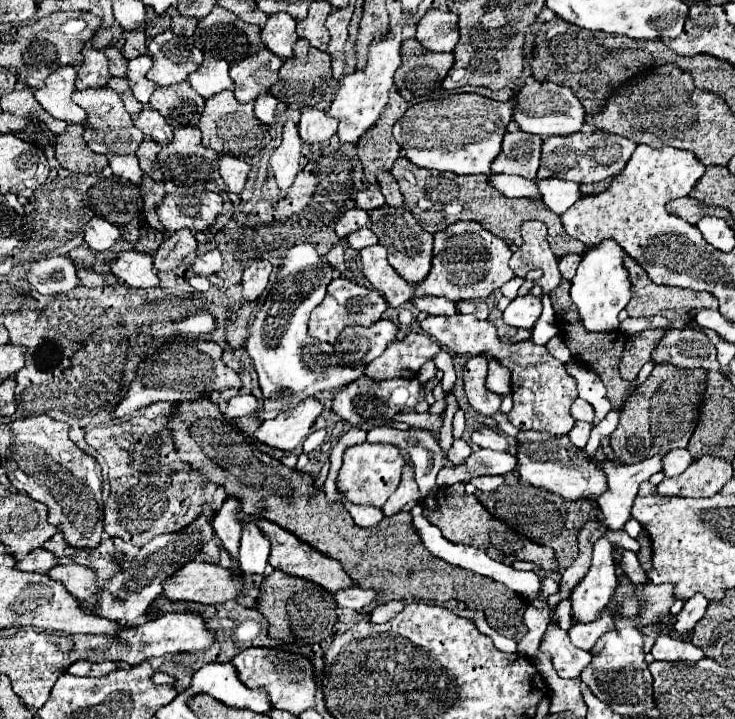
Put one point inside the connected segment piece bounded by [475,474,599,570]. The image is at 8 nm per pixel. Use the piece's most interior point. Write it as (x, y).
(541, 516)

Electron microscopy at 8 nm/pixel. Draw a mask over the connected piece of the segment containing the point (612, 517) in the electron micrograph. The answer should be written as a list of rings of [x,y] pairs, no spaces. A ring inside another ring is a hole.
[[[659,452],[653,458],[641,460],[631,466],[621,466],[619,462],[607,464],[607,460],[603,460],[599,464],[605,470],[607,484],[609,484],[609,490],[597,498],[599,508],[603,510],[603,516],[605,516],[603,524],[607,528],[611,528],[611,530],[623,528],[623,524],[631,516],[631,506],[633,506],[639,484],[649,480],[651,474],[661,470],[663,456],[665,454]]]

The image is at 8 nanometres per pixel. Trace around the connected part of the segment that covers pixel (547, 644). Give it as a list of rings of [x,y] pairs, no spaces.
[[[549,624],[547,632],[543,634],[541,652],[547,652],[551,656],[553,668],[561,678],[577,678],[581,670],[593,660],[591,652],[579,650],[569,642],[569,636],[565,630],[561,630],[555,624]]]

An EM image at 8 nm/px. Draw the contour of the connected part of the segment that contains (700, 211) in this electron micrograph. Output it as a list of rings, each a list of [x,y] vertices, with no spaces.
[[[683,196],[683,198],[675,198],[675,200],[669,200],[667,202],[667,210],[683,220],[687,220],[689,224],[697,224],[697,220],[701,216],[707,216],[707,214],[715,214],[713,208],[693,200],[691,196]]]

